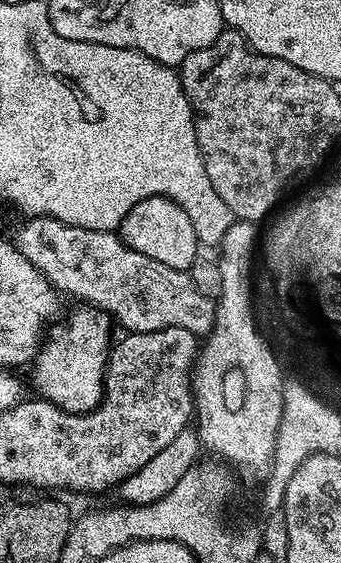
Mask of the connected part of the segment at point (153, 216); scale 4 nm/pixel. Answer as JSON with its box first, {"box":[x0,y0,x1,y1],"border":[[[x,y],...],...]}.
{"box":[118,193,197,271],"border":[[[159,193],[141,200],[141,204],[133,204],[133,208],[129,208],[125,220],[119,225],[118,233],[129,248],[161,260],[161,264],[169,264],[169,268],[174,270],[190,271],[197,256],[193,220],[185,216],[185,208],[181,208],[173,200],[163,198]]]}

